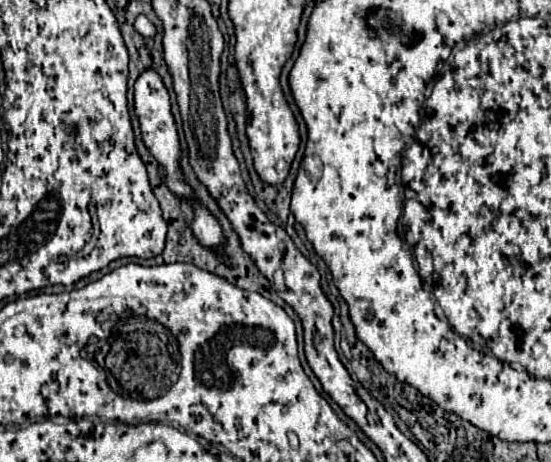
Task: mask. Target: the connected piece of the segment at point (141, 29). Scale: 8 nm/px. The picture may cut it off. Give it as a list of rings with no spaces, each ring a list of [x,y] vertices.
[[[139,16],[135,20],[135,30],[143,36],[143,38],[153,38],[157,34],[157,28],[153,26],[153,22],[147,16]]]

